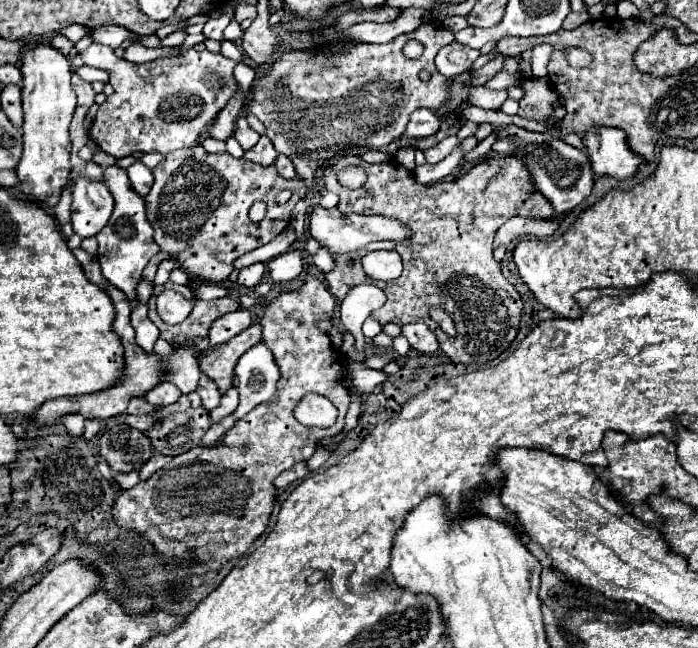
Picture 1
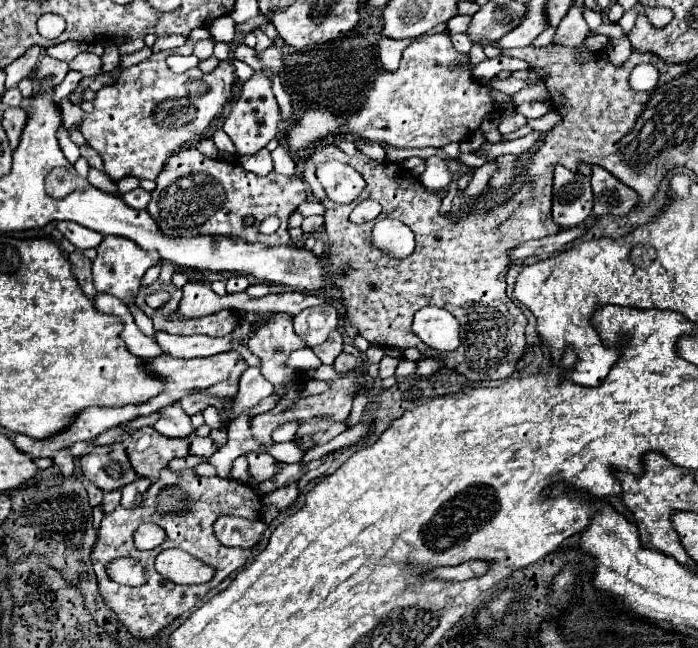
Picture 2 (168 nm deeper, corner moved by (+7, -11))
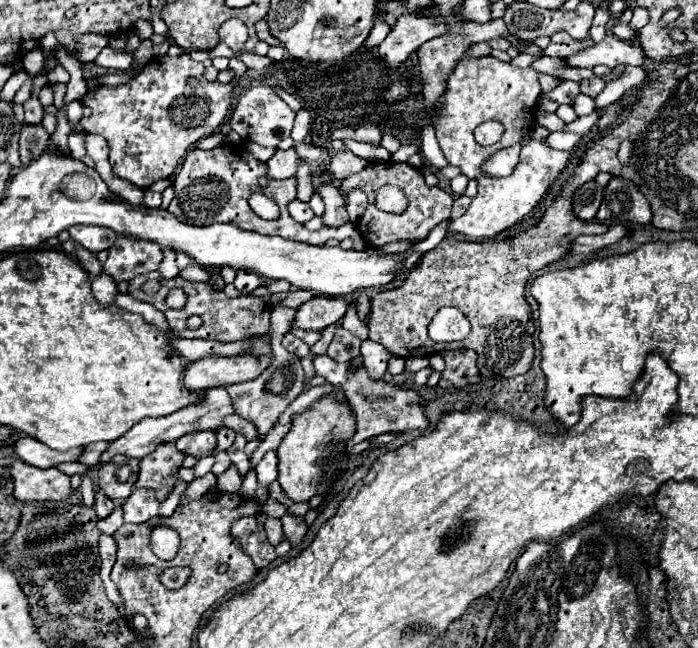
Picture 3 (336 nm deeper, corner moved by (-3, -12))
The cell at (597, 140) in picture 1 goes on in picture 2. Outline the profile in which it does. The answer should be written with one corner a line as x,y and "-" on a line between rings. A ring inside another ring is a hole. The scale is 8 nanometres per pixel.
591,167
591,169
593,169
591,187
595,195
593,215
621,217
627,215
639,203
639,195
627,185
623,185
619,179
609,175
609,171
601,167

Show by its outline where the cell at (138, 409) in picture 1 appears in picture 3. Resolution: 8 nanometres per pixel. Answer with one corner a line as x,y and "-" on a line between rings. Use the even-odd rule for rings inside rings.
161,442
157,448
145,456
139,464
139,478
135,482
137,488
153,488
157,492
159,500
165,500
165,496
173,490
177,484
177,470
183,464
185,454
179,452
173,444

